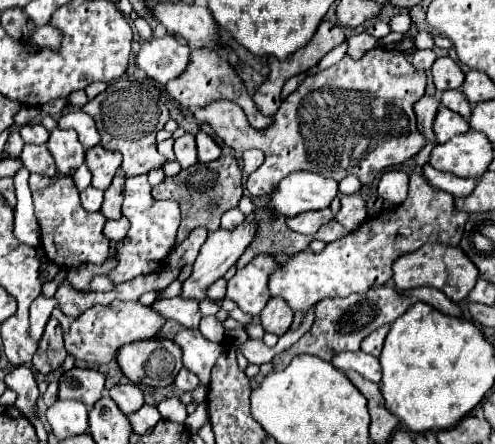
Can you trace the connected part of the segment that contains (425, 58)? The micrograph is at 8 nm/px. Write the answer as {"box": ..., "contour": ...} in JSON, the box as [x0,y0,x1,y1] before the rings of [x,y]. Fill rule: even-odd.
{"box":[413,51,437,71],"contour":[[[415,51],[415,55],[413,55],[413,67],[415,69],[419,69],[419,71],[427,71],[427,69],[431,69],[431,65],[433,65],[433,61],[435,61],[437,57],[435,57],[435,53],[433,51]]]}

